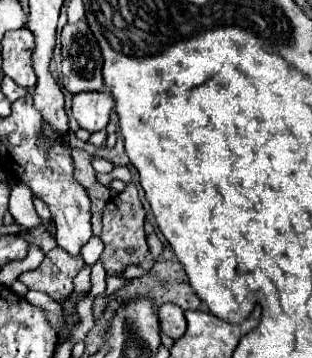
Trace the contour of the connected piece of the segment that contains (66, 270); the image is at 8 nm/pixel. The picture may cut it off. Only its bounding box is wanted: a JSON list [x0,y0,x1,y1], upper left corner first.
[18,248,84,302]

